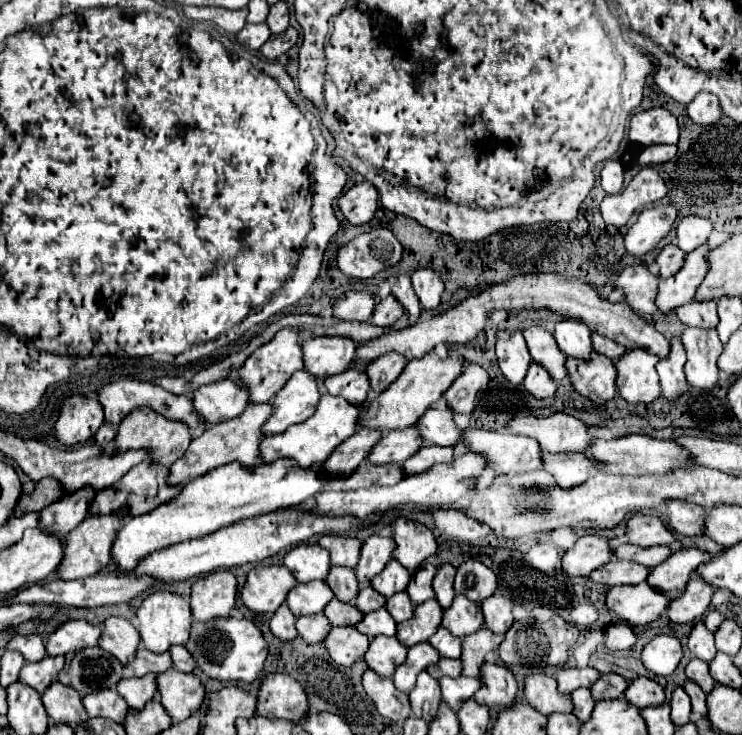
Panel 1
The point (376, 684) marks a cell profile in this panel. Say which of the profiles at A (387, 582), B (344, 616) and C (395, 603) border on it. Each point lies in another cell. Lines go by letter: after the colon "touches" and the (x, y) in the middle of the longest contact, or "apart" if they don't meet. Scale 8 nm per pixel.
A: apart
B: apart
C: apart

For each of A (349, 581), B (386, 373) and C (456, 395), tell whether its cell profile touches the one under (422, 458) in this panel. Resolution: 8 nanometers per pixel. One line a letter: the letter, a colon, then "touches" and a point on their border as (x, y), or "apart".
A: apart
B: apart
C: apart

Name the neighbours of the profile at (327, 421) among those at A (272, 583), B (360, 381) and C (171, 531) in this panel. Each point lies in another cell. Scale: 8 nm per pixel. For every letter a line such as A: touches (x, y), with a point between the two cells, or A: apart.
A: apart
B: touches (346, 400)
C: touches (291, 459)

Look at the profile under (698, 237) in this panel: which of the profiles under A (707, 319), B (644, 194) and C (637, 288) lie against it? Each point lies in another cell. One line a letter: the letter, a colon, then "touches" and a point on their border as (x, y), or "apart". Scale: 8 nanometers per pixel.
A: apart
B: apart
C: apart

